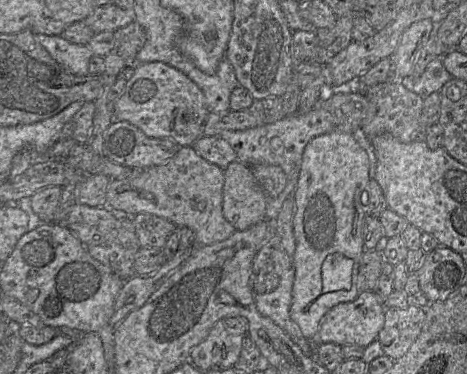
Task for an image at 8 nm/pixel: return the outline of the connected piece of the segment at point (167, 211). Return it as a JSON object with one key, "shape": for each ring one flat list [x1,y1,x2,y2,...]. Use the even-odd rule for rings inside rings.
{"shape":[[182,146,162,165,134,169,125,178,111,179,106,205,113,212,133,217,149,213,165,218,177,227,190,228,198,246,211,245,229,238,235,227,223,216,224,171,199,156,192,146]]}

